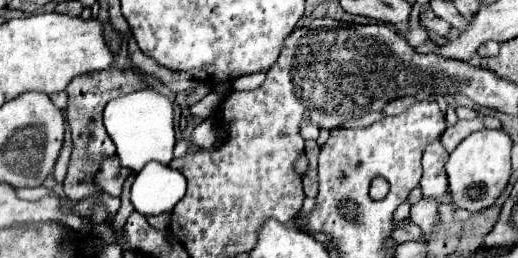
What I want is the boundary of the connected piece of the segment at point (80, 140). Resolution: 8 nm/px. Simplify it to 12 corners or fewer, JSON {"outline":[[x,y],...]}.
{"outline":[[133,68],[75,76],[67,92],[69,200],[97,198],[115,156],[103,126],[109,100],[149,84]]}

